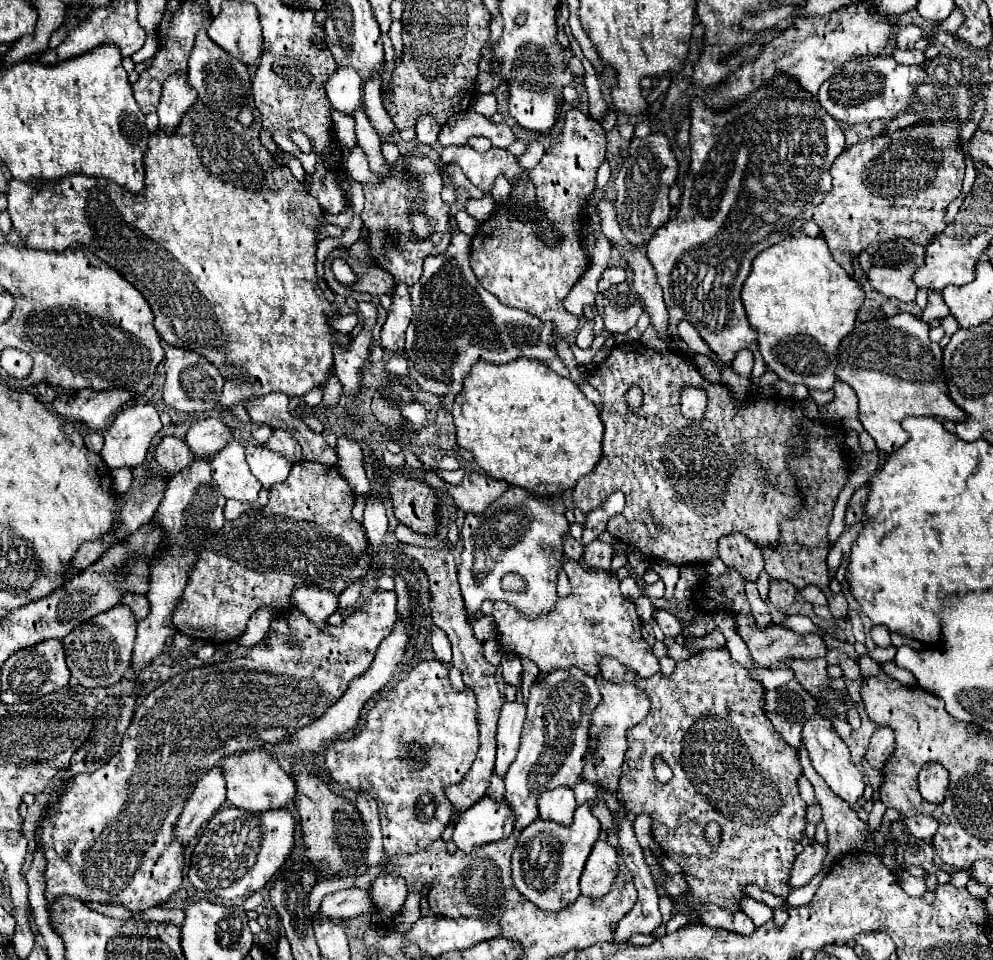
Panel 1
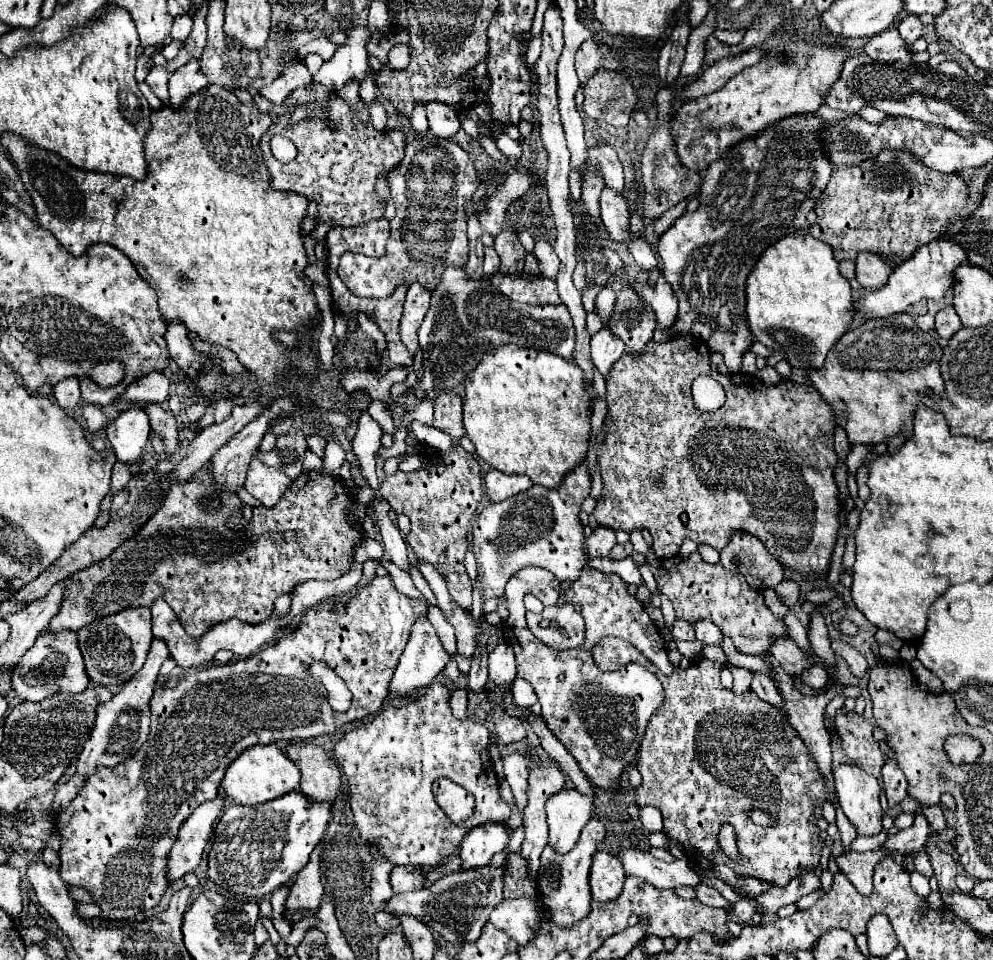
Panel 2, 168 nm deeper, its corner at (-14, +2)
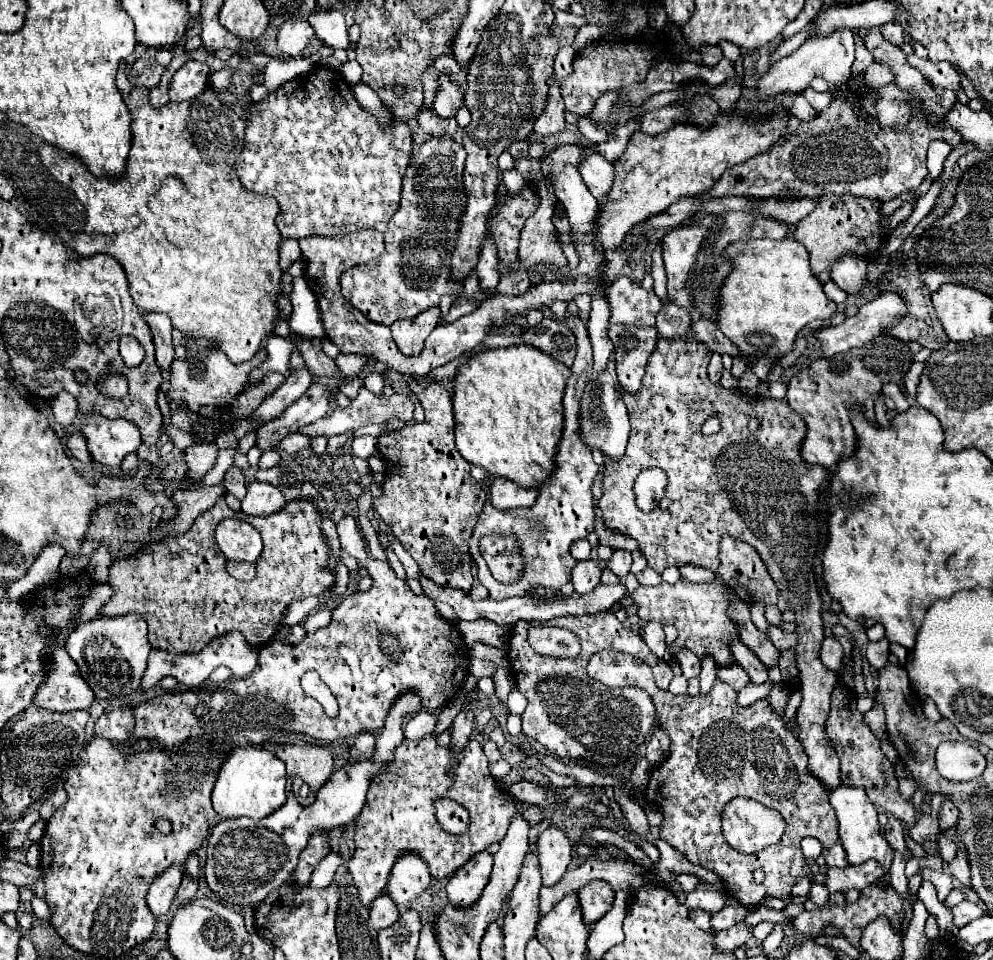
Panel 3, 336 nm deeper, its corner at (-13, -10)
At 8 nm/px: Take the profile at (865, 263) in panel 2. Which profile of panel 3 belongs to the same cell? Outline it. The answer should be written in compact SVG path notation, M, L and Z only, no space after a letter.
M851 253L841 255L841 259L837 259L829 271L831 281L851 295L857 293L863 285L867 285L865 273L867 273L867 261Z

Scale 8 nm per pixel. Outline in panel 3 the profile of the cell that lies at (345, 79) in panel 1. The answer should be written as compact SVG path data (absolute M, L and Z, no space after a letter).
M329 9L329 11L313 11L307 17L309 25L313 27L319 41L333 49L349 49L353 43L347 35L347 25L343 19L341 9Z

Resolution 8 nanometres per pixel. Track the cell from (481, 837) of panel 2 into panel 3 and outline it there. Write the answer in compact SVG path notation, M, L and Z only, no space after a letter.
M483 851L481 855L475 855L461 867L461 871L455 871L455 875L447 883L447 897L453 907L467 909L477 903L477 899L483 895L483 889L491 877L493 857Z

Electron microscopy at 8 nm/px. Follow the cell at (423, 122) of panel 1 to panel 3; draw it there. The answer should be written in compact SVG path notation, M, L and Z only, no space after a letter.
M423 109L417 113L417 123L419 127L429 133L429 135L455 135L457 133L457 121L455 119L437 119L437 115L429 109Z

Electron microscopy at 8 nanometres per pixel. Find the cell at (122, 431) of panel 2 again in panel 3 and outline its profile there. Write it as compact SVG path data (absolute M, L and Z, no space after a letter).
M99 413L83 417L81 433L87 439L91 461L103 467L119 467L123 457L141 445L137 425L125 419L105 419Z

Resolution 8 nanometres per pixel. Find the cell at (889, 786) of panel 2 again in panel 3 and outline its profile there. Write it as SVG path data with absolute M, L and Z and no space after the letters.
M891 819L891 823L885 825L885 839L889 843L889 847L893 851L899 851L903 855L905 861L909 861L909 853L905 847L905 833L903 833L903 825L897 819Z

